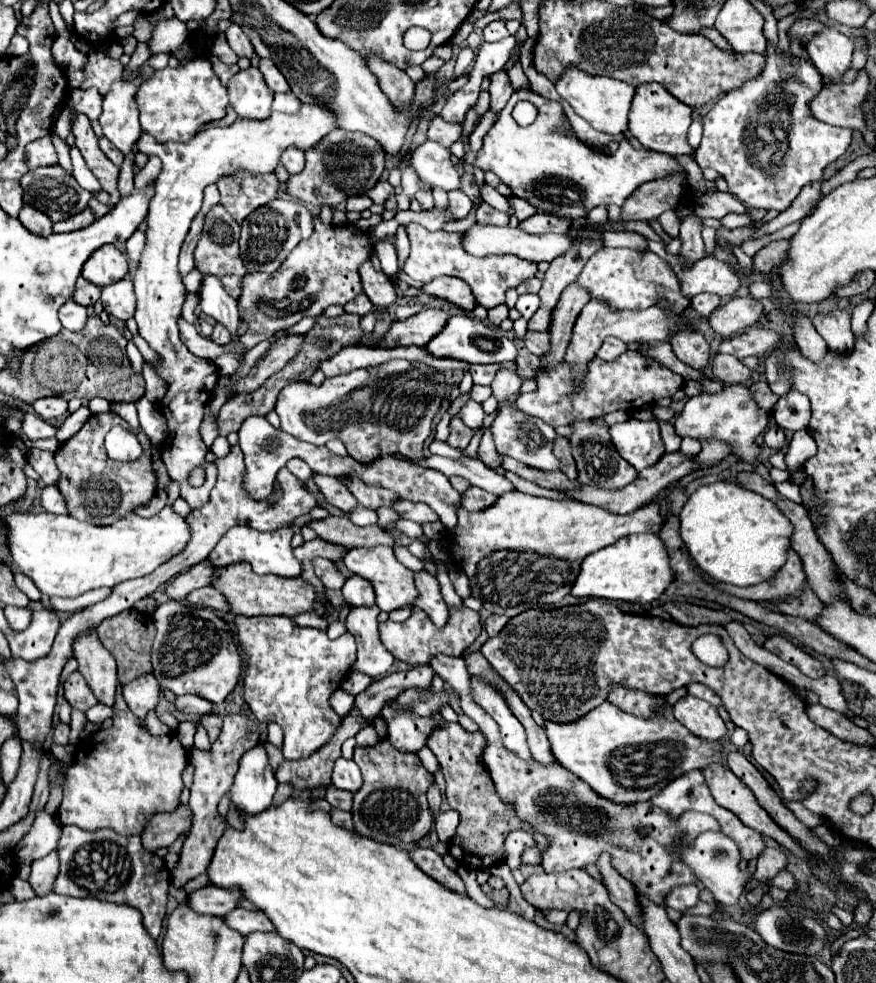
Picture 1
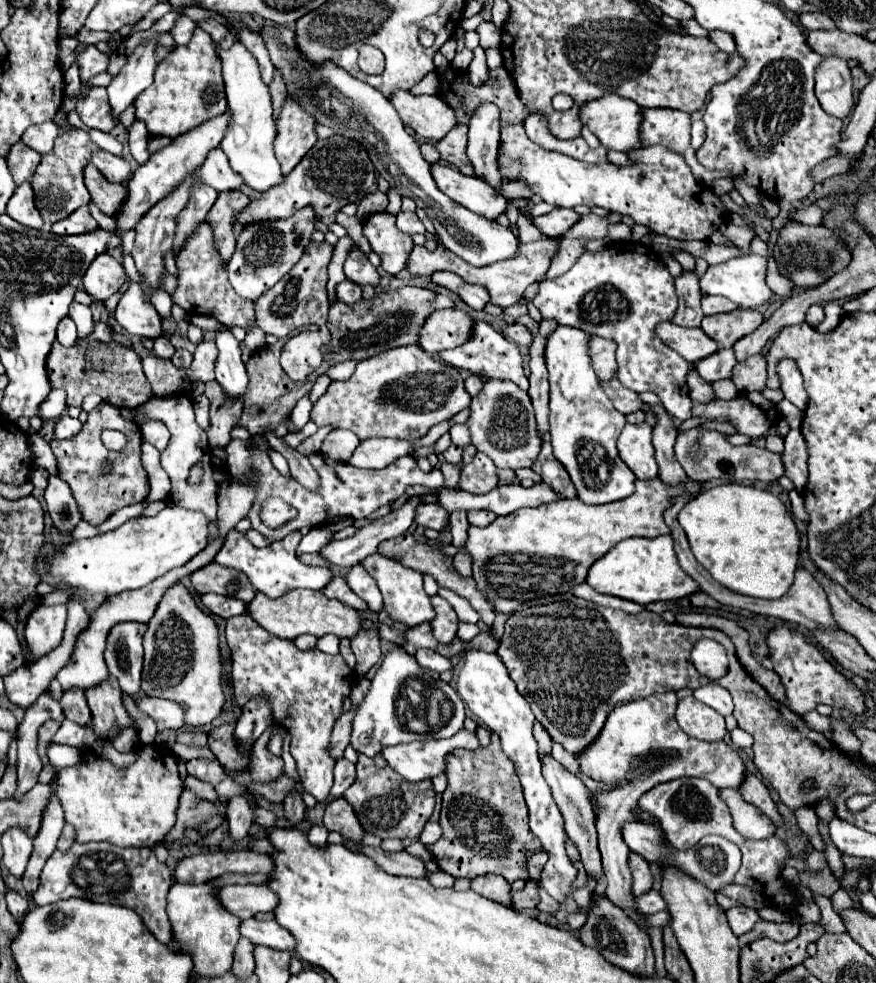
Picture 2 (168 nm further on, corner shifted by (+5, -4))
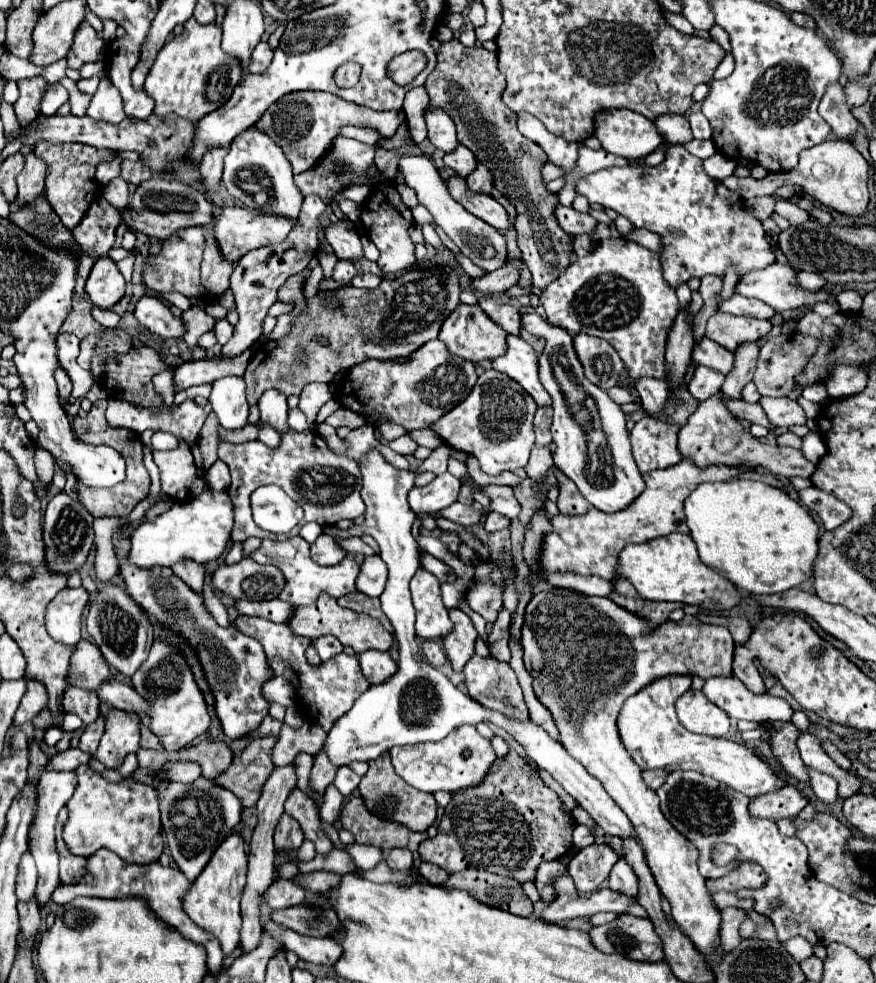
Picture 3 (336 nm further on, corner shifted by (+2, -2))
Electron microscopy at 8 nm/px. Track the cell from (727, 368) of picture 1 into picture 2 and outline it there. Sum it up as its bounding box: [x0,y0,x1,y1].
[733,354,767,392]

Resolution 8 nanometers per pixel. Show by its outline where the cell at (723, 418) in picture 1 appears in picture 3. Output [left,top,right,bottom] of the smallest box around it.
[758,396,806,428]

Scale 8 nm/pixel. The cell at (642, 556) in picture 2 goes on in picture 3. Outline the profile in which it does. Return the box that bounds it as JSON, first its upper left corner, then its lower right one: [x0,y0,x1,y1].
[616,534,740,610]

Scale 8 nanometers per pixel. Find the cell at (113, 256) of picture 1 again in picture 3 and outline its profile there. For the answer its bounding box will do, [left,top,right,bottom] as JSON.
[86,256,126,310]

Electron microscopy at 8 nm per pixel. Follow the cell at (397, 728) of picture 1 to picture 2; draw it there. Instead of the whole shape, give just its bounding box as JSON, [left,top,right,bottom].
[381,728,481,782]

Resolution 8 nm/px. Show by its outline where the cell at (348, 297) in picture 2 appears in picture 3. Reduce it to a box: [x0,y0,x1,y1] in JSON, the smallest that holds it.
[332,260,358,284]

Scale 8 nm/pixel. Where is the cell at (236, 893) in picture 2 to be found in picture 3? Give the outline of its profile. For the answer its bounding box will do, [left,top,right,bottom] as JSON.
[262,878,306,910]

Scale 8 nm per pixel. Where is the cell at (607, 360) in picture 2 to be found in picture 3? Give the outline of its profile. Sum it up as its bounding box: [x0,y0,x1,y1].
[574,334,624,390]

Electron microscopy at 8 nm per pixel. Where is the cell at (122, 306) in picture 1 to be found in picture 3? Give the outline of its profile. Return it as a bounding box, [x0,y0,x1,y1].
[134,296,184,338]

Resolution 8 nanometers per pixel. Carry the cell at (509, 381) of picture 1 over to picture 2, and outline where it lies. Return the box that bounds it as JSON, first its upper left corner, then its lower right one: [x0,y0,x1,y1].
[467,380,541,468]

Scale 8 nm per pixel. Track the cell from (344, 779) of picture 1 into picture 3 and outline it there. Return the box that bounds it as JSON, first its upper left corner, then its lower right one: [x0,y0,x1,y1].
[334,766,360,796]

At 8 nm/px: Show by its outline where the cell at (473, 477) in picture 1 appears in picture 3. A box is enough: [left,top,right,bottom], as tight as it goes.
[218,382,410,542]

